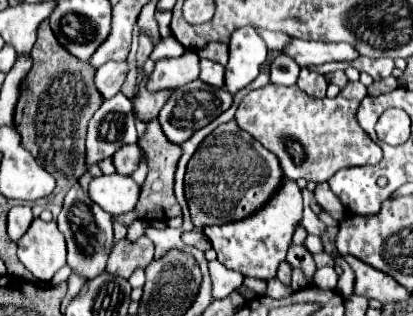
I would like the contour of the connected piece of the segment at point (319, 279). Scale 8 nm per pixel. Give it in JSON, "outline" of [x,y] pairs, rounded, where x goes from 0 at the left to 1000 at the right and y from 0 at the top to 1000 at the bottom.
{"outline":[[[780,845],[760,870],[760,902],[775,915],[814,915],[814,889],[818,889],[818,870],[809,845]]]}

